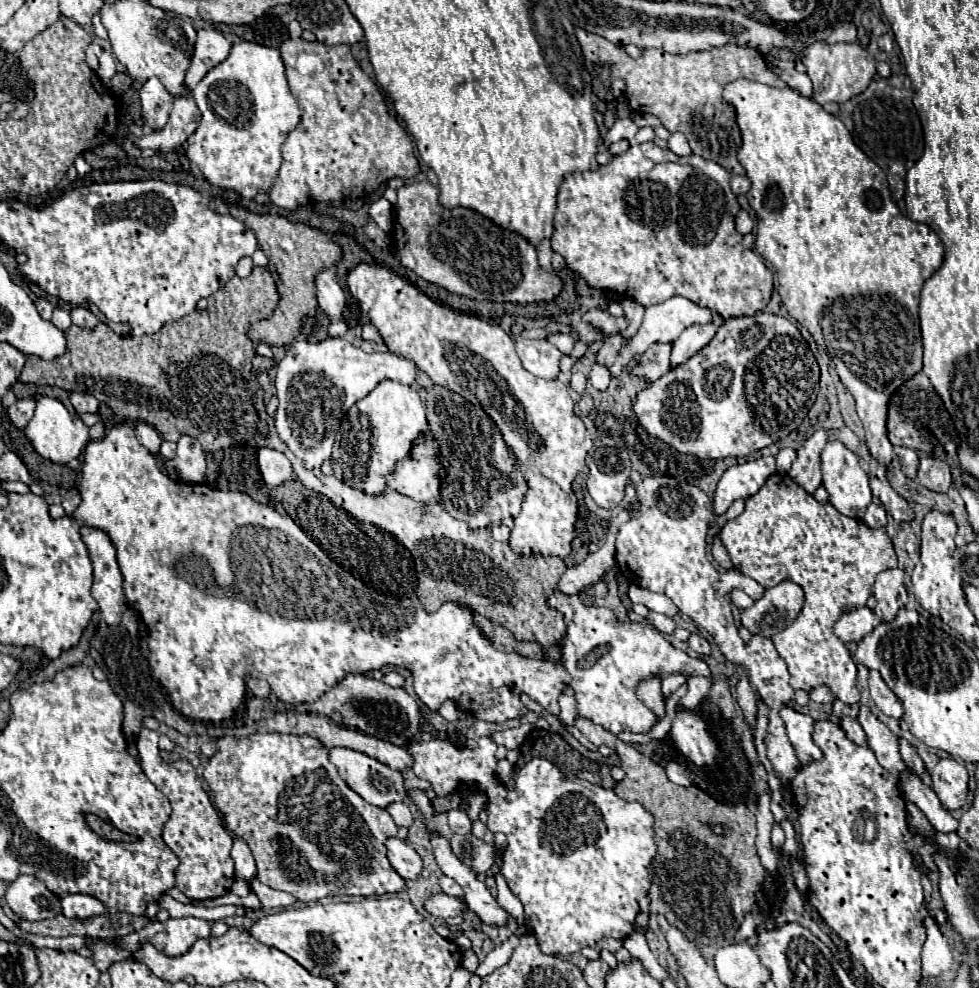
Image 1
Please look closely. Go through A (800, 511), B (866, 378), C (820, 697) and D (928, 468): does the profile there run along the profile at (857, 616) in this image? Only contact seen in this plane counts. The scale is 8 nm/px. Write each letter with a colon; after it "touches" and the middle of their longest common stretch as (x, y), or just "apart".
A: touches (836, 620)
B: apart
C: apart
D: apart

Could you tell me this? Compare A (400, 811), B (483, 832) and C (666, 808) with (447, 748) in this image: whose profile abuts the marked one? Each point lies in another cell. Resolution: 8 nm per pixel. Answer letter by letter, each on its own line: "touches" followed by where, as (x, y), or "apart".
A: apart
B: touches (488, 827)
C: touches (653, 824)

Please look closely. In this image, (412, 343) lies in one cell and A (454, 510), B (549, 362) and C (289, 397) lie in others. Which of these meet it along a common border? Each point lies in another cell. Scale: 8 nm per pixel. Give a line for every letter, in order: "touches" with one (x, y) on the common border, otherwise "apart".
A: touches (500, 434)
B: touches (526, 368)
C: touches (402, 356)

